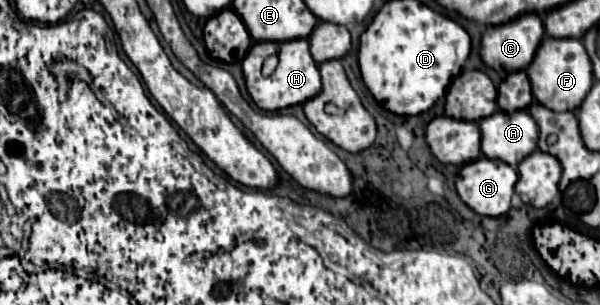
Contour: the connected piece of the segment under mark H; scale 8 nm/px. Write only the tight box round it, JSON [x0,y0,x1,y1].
[242,38,322,110]

